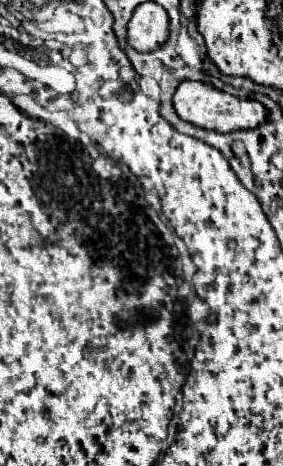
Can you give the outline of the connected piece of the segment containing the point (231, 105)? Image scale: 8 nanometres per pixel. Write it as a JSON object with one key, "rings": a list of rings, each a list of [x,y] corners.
{"rings":[[[183,81],[175,91],[173,105],[175,105],[175,111],[181,119],[185,119],[185,121],[189,121],[197,127],[213,129],[213,131],[219,131],[219,133],[251,129],[251,127],[257,127],[257,125],[265,123],[265,117],[267,117],[267,109],[261,103],[233,97],[229,93],[223,93],[215,87],[199,83],[199,81]]]}

